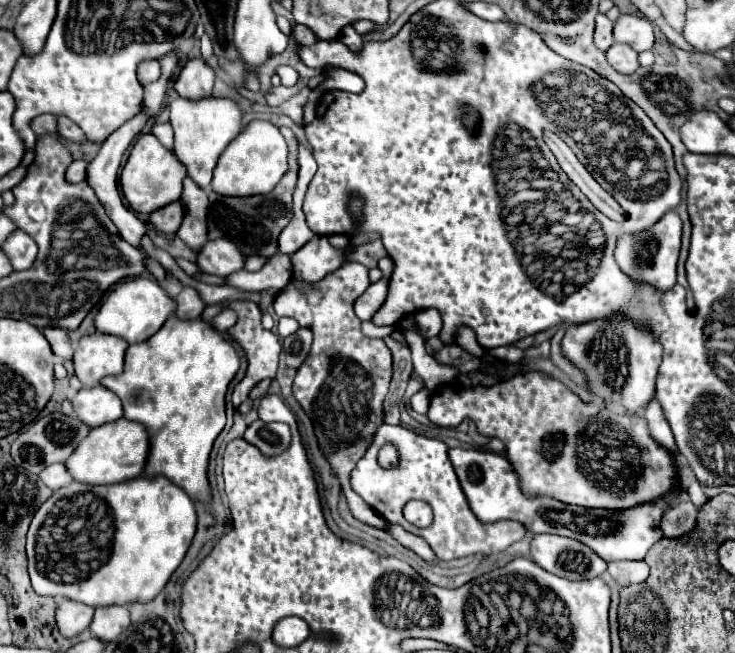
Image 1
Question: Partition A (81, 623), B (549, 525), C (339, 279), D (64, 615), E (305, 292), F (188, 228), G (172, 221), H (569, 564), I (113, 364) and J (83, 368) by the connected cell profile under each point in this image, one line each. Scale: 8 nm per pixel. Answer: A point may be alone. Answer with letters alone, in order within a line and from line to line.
A D
B
C E
F
G
H
I J

